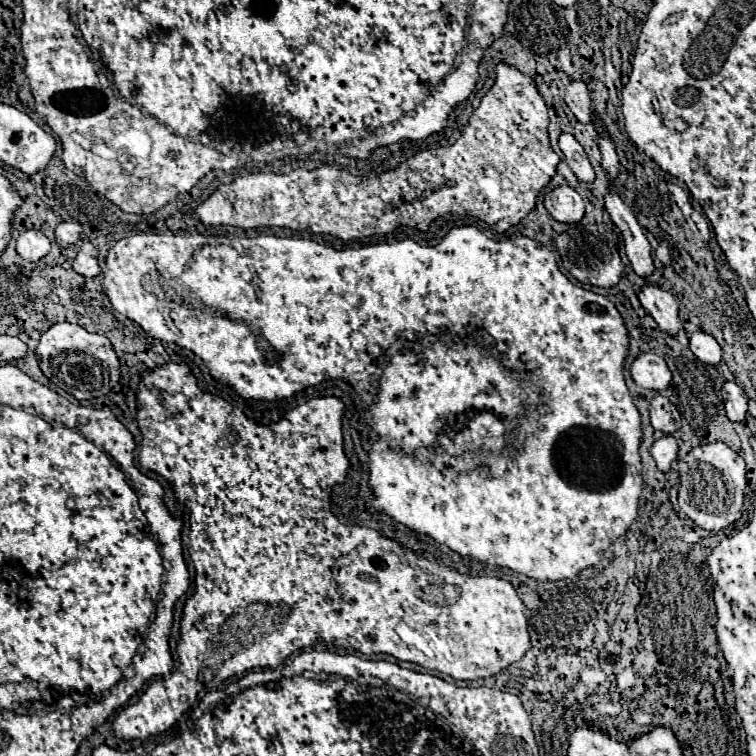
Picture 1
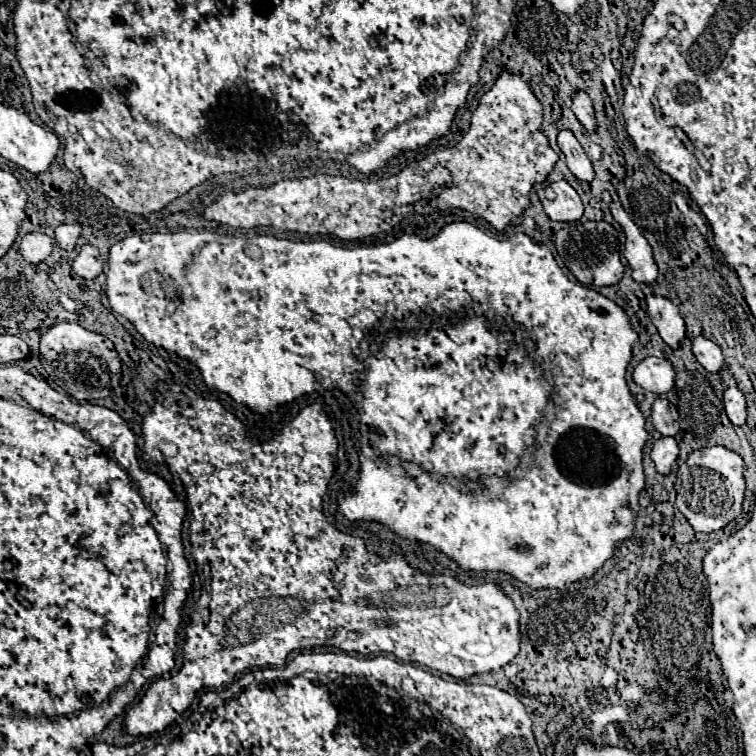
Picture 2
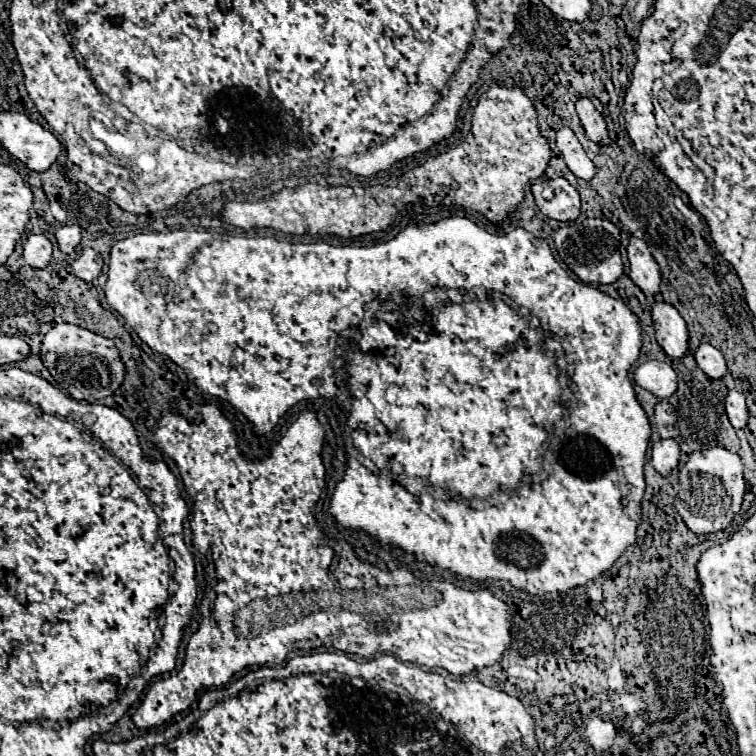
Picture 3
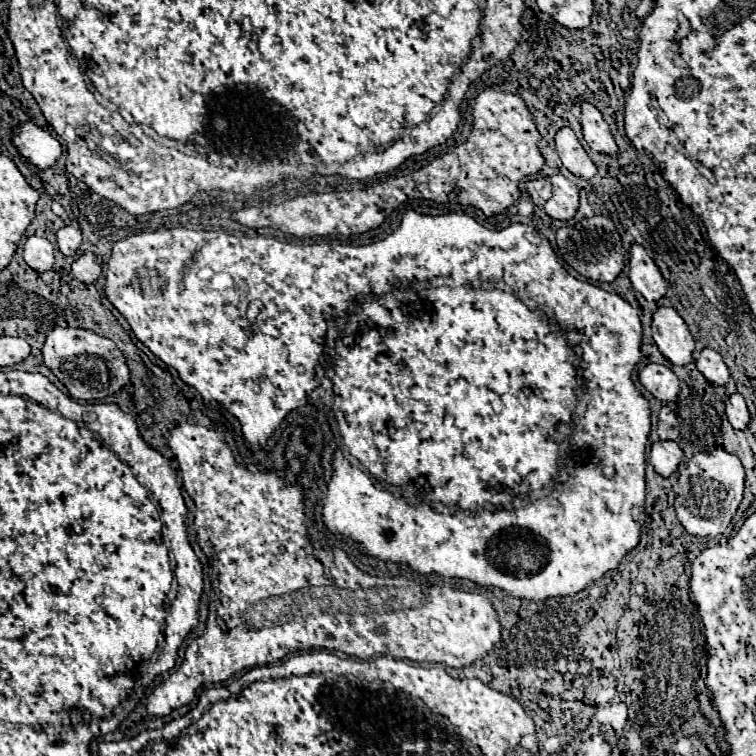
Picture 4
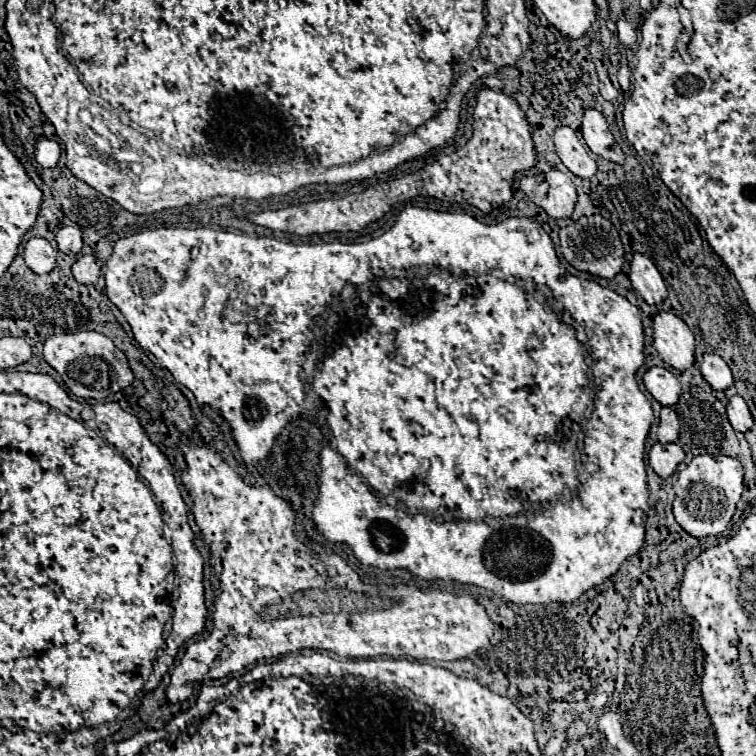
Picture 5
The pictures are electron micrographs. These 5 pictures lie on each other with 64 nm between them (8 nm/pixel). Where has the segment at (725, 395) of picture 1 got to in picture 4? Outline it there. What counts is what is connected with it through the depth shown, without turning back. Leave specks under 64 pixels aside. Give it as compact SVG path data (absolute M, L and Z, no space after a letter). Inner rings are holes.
M734 392L728 402L726 402L726 416L732 424L734 430L744 430L750 422L750 414L748 414L748 408L746 408L746 402L742 398L742 394Z

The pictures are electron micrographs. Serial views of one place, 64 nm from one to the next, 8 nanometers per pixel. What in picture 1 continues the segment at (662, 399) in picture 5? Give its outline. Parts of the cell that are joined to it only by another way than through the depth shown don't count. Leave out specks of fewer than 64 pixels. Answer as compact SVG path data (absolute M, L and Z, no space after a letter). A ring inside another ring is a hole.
M652 352L636 356L636 360L630 368L630 374L638 386L650 388L650 390L664 390L664 388L668 388L668 384L672 380L672 374L670 374L664 358L656 356Z

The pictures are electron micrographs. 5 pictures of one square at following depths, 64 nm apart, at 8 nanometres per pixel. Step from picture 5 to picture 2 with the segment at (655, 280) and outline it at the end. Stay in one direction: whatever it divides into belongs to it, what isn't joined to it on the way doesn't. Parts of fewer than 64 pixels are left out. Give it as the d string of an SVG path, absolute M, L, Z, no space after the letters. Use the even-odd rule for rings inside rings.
M612 202L610 210L612 210L614 220L622 226L622 230L626 234L626 252L624 252L624 256L626 256L630 268L632 268L632 278L638 280L638 282L654 284L654 280L658 276L658 268L654 264L650 244L646 242L640 228L634 224L634 220L622 208L620 202Z

